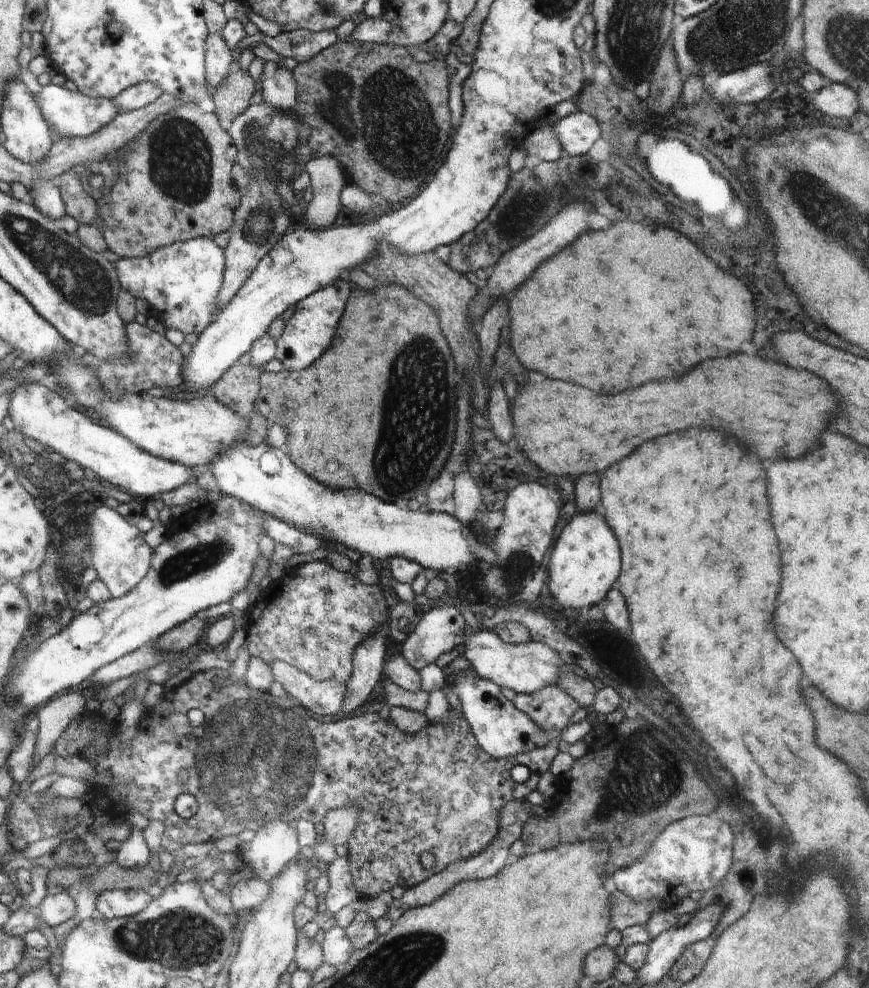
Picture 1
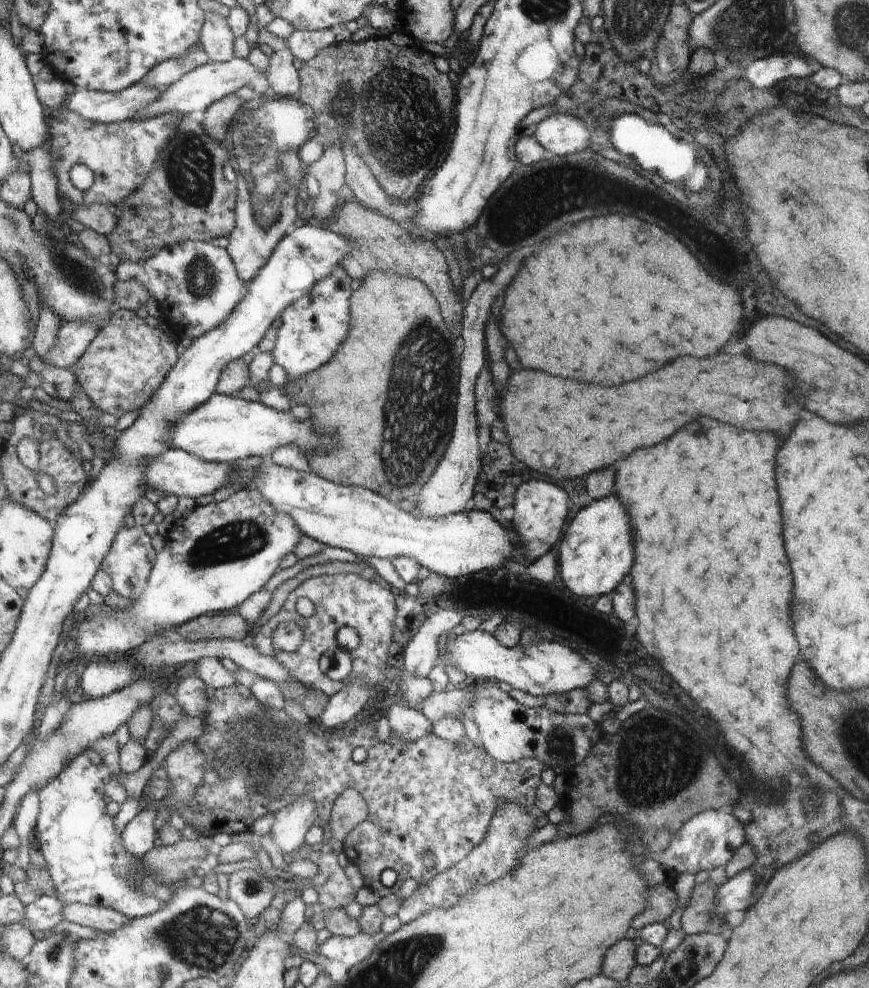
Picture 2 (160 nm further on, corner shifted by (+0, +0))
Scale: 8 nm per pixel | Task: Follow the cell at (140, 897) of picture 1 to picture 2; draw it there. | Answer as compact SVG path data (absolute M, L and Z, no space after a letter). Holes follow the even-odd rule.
M88 749L71 760L62 773L37 792L39 813L32 834L34 846L44 857L54 884L54 896L60 902L113 908L131 919L147 917L163 909L173 899L175 892L169 887L172 884L164 884L158 875L149 873L140 858L132 856L125 849L124 837L114 824L115 818L106 812L102 790L110 778L110 769L103 763L102 755L94 749Z

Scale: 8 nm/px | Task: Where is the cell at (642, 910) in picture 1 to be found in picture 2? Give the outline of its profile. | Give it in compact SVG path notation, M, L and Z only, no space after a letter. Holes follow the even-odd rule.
M666 882L650 887L645 910L633 920L632 926L639 931L652 923L665 924L679 904L676 891L669 888Z

